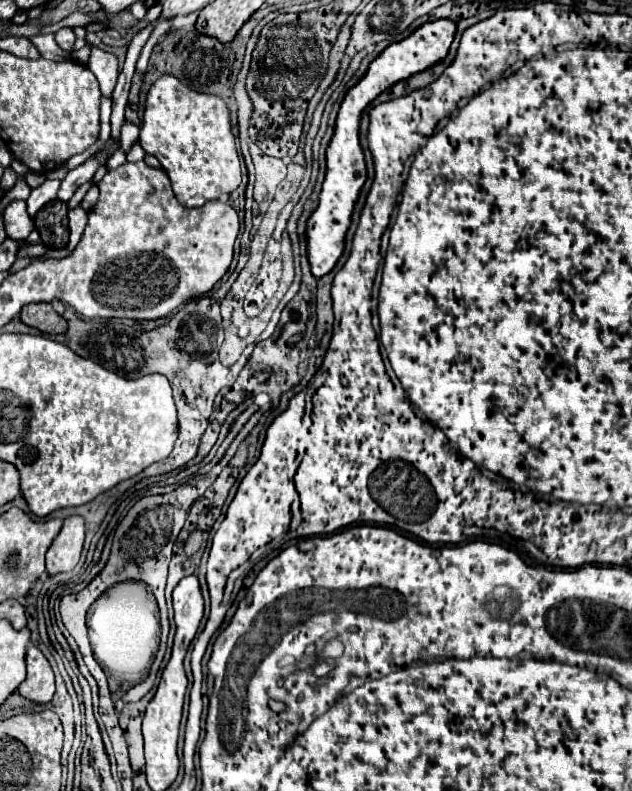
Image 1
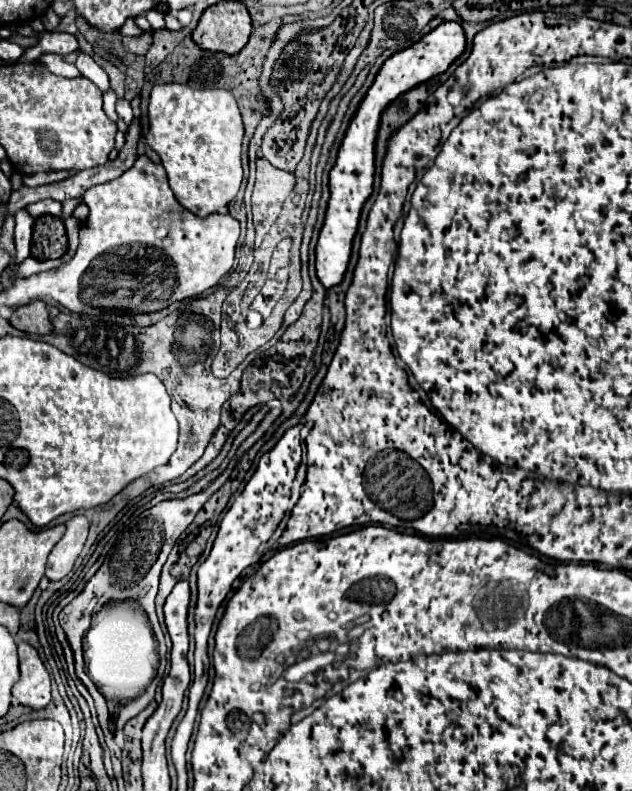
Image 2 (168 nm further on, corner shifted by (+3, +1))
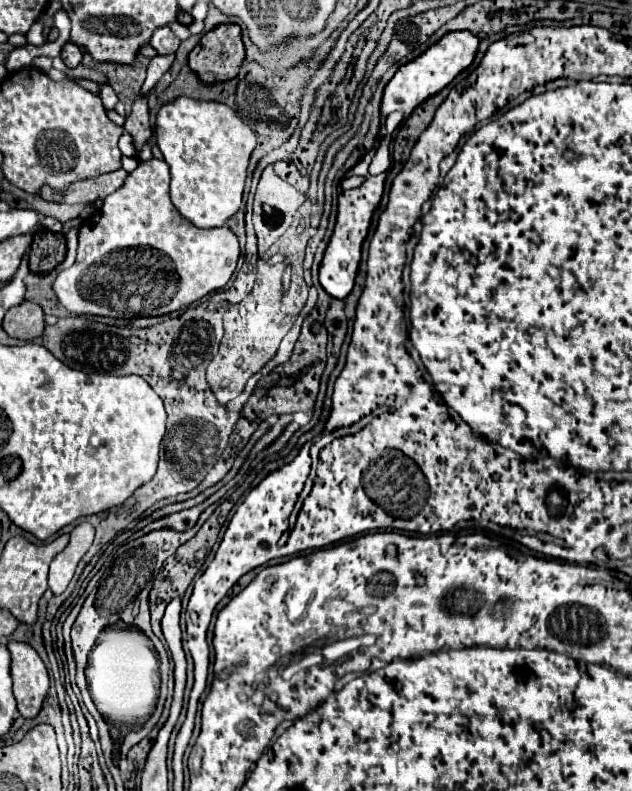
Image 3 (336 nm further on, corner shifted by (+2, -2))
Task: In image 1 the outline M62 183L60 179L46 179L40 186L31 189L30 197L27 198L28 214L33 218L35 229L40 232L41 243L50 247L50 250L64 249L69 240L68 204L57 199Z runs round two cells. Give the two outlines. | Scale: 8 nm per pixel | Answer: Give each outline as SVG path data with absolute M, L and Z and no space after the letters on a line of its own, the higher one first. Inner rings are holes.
M46 179L40 186L31 189L30 197L27 198L27 209L30 216L35 217L40 208L49 201L57 199L58 191L63 183L60 179Z
M60 199L49 201L33 217L35 229L40 232L41 243L50 250L64 249L69 240L68 204Z

